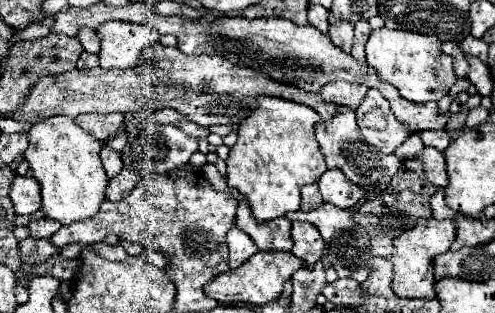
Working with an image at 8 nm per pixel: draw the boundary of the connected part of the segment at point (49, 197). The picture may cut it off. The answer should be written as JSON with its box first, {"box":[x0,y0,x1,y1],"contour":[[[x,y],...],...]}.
{"box":[24,117,108,225],"contour":[[[48,117],[28,131],[30,145],[24,153],[34,179],[40,183],[42,211],[62,225],[94,217],[106,199],[108,177],[98,157],[102,141],[78,127],[72,117]]]}

